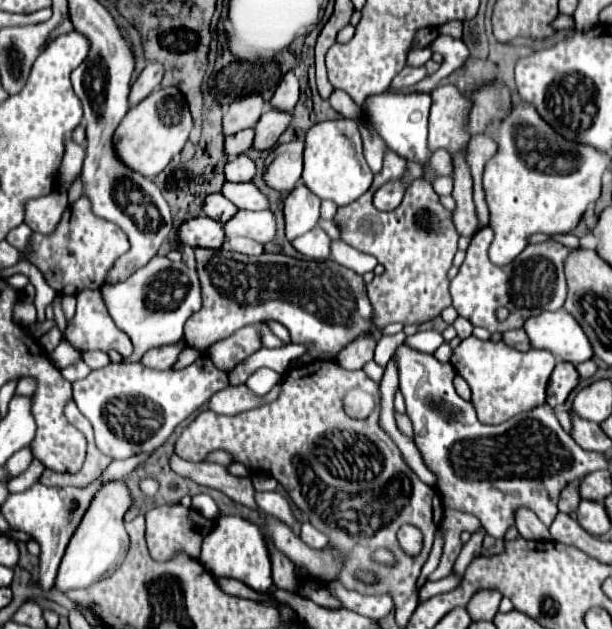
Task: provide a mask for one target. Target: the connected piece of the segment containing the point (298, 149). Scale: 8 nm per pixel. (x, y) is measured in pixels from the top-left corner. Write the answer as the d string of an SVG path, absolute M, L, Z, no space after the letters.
M300 140L272 148L264 166L266 184L276 190L290 192L300 180L302 156L304 156L304 142Z

